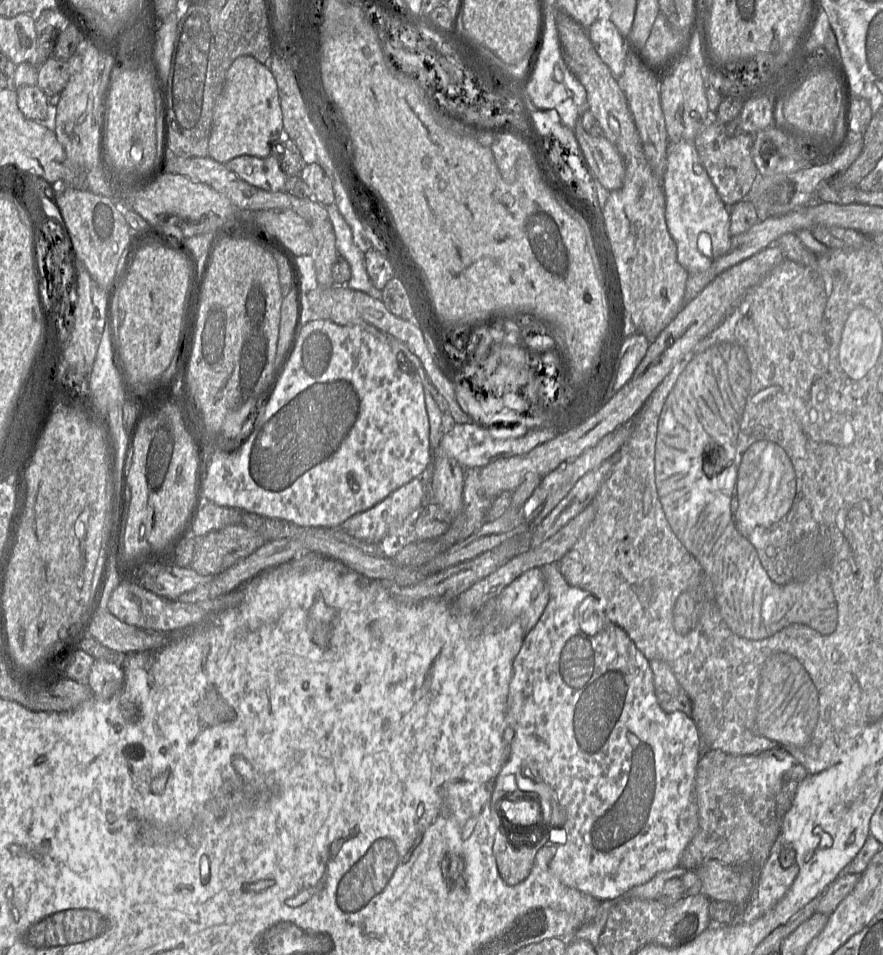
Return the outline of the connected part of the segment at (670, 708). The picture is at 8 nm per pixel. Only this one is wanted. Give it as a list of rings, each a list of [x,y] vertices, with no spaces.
[[[650,660],[649,663],[660,707],[667,713],[681,711],[691,718],[691,700],[678,682],[671,667],[661,660]]]

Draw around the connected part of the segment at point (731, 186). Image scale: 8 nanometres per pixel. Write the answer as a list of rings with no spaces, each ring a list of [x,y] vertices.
[[[714,120],[708,122],[697,134],[694,145],[718,196],[726,206],[733,206],[743,200],[759,176],[758,169],[751,155],[753,138],[742,133],[728,137],[725,126]]]

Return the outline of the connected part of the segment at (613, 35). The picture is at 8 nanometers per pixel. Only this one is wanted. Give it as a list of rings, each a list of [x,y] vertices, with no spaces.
[[[601,16],[588,29],[589,38],[602,61],[618,80],[623,74],[629,44],[608,16]]]

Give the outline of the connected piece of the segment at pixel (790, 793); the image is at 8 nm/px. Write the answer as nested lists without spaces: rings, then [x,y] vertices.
[[[775,748],[757,755],[731,755],[719,749],[701,755],[695,777],[695,797],[699,826],[696,834],[680,856],[679,865],[687,871],[696,870],[708,860],[733,866],[744,862],[762,865],[775,842],[780,839],[783,818],[790,810],[799,784],[809,775],[789,752]]]

